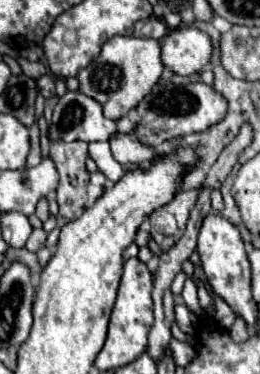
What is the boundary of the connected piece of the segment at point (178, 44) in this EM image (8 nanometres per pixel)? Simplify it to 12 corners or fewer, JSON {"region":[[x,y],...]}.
{"region":[[196,26],[162,40],[168,70],[190,76],[212,56],[212,40]]}

